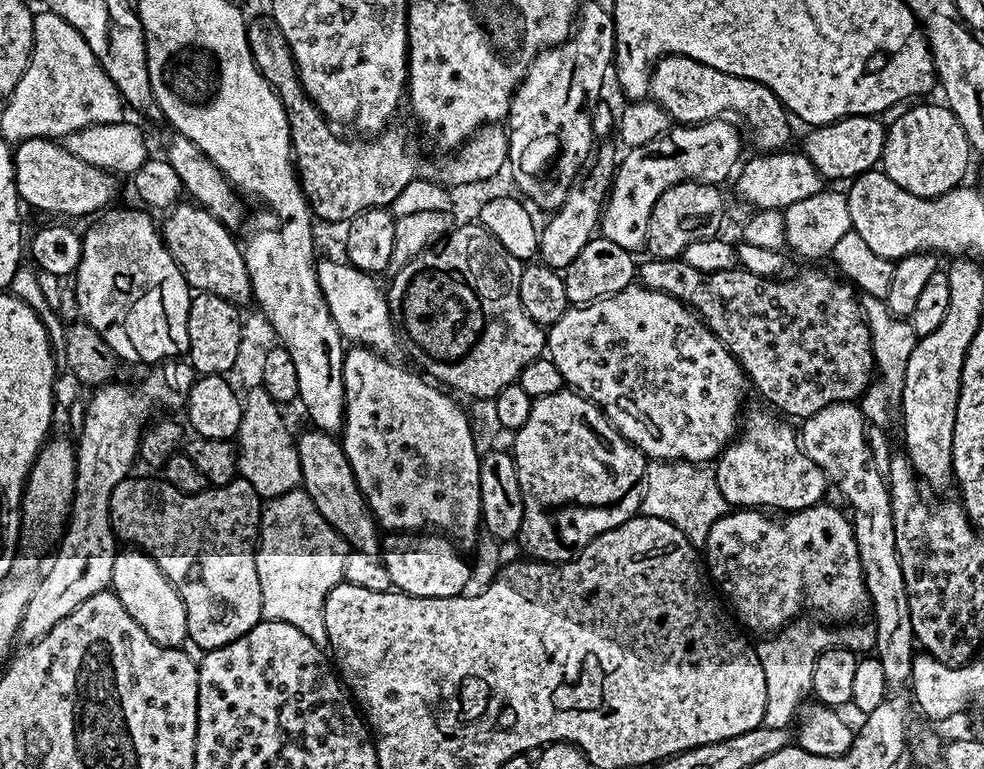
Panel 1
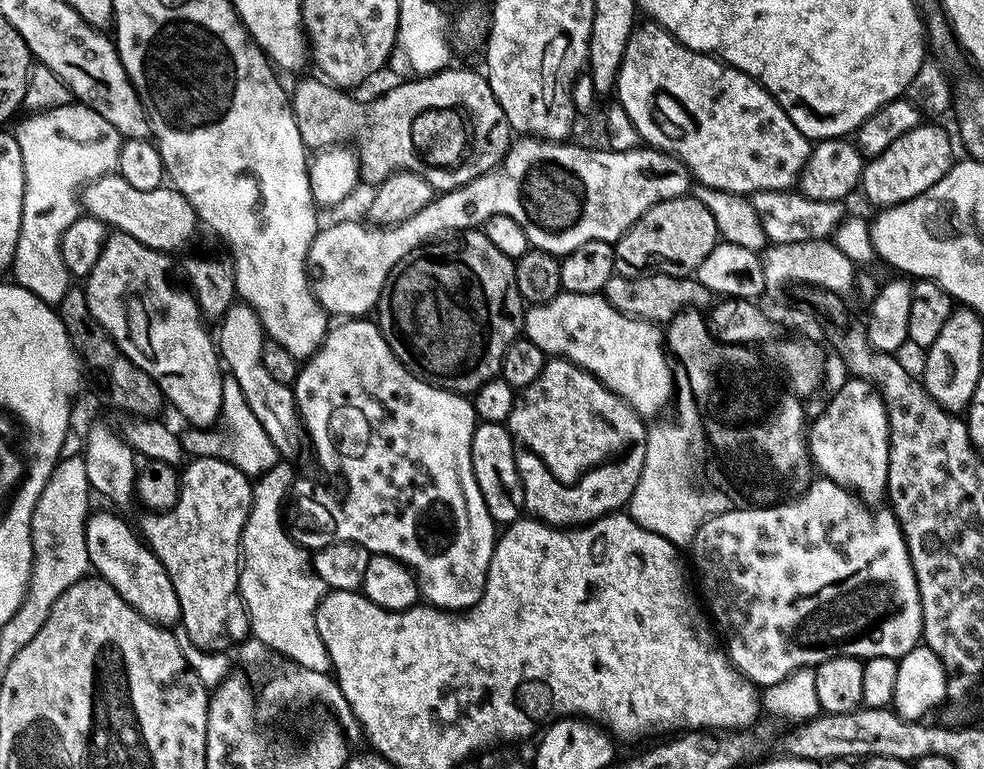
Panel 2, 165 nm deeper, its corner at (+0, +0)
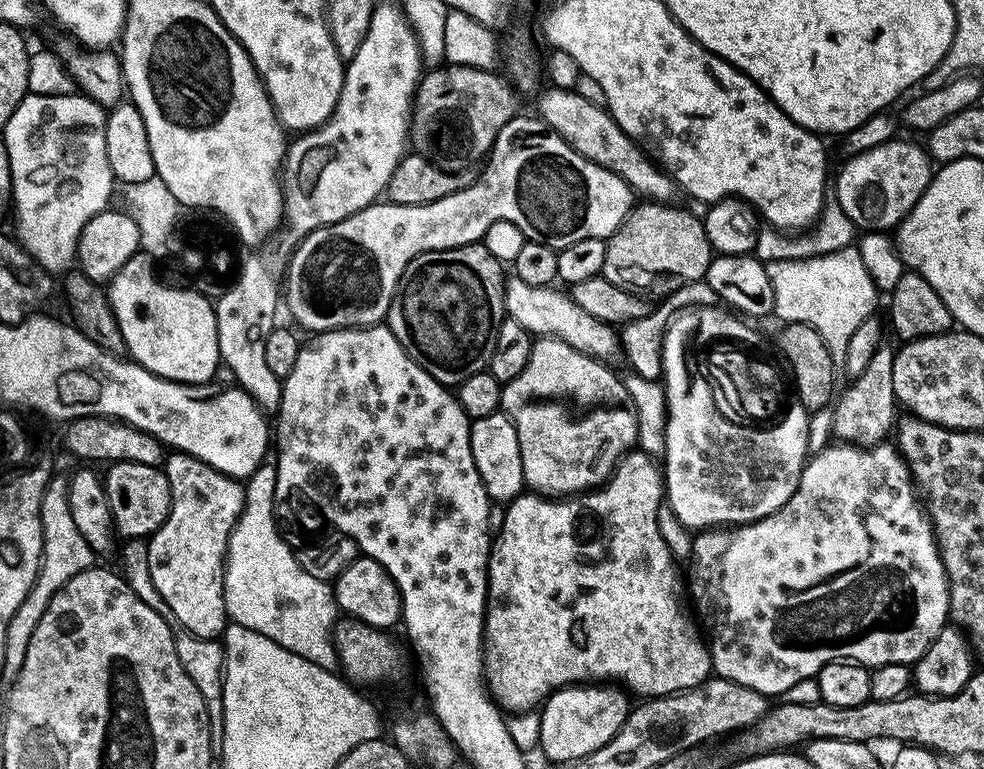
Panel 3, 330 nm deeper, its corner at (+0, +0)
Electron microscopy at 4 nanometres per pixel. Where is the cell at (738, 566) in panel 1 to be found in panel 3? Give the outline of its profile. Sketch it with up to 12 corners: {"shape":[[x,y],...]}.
{"shape":[[836,442],[692,541],[715,675],[915,665],[950,620],[907,461]]}

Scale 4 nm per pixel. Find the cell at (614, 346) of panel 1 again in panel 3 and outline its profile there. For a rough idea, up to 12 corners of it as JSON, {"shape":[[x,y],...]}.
{"shape":[[504,285],[507,319],[536,338],[564,340],[597,358],[618,348],[613,325],[569,295]]}

